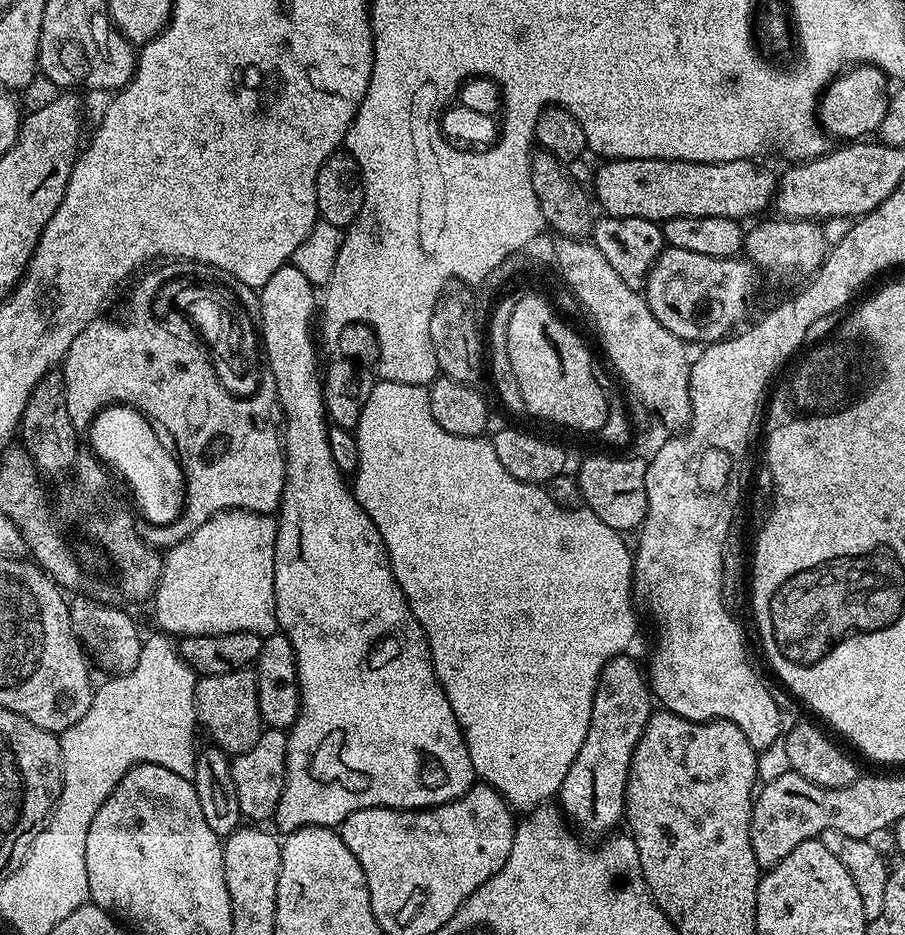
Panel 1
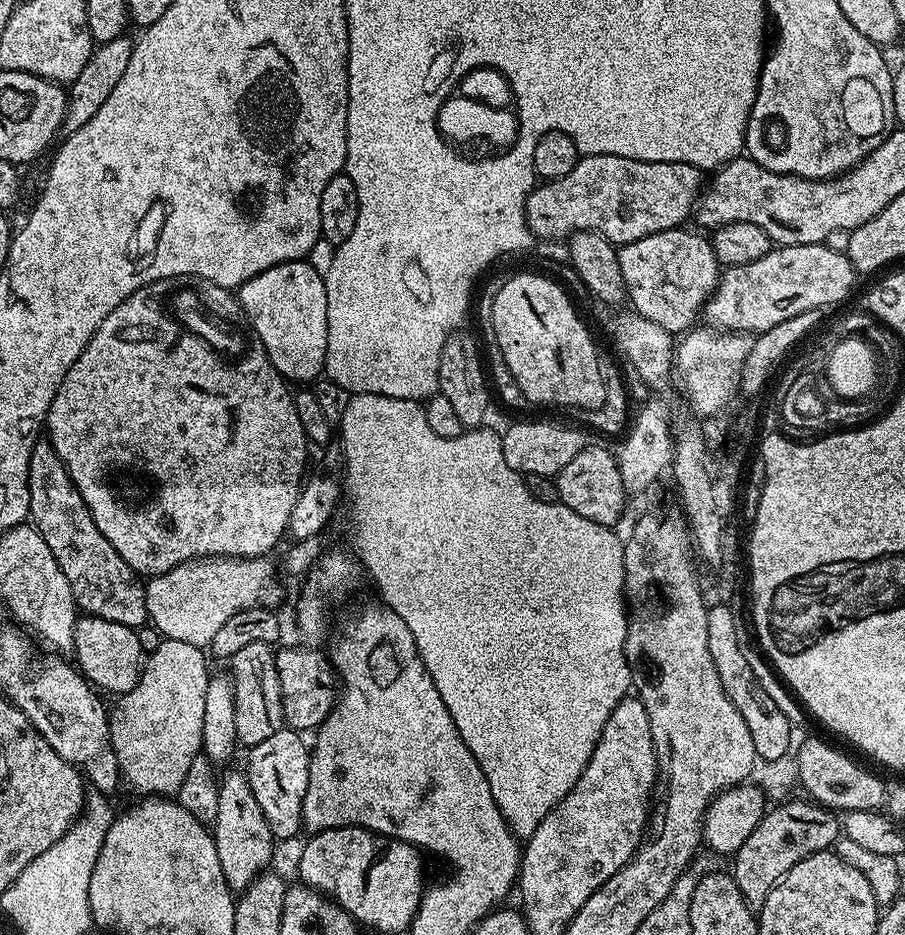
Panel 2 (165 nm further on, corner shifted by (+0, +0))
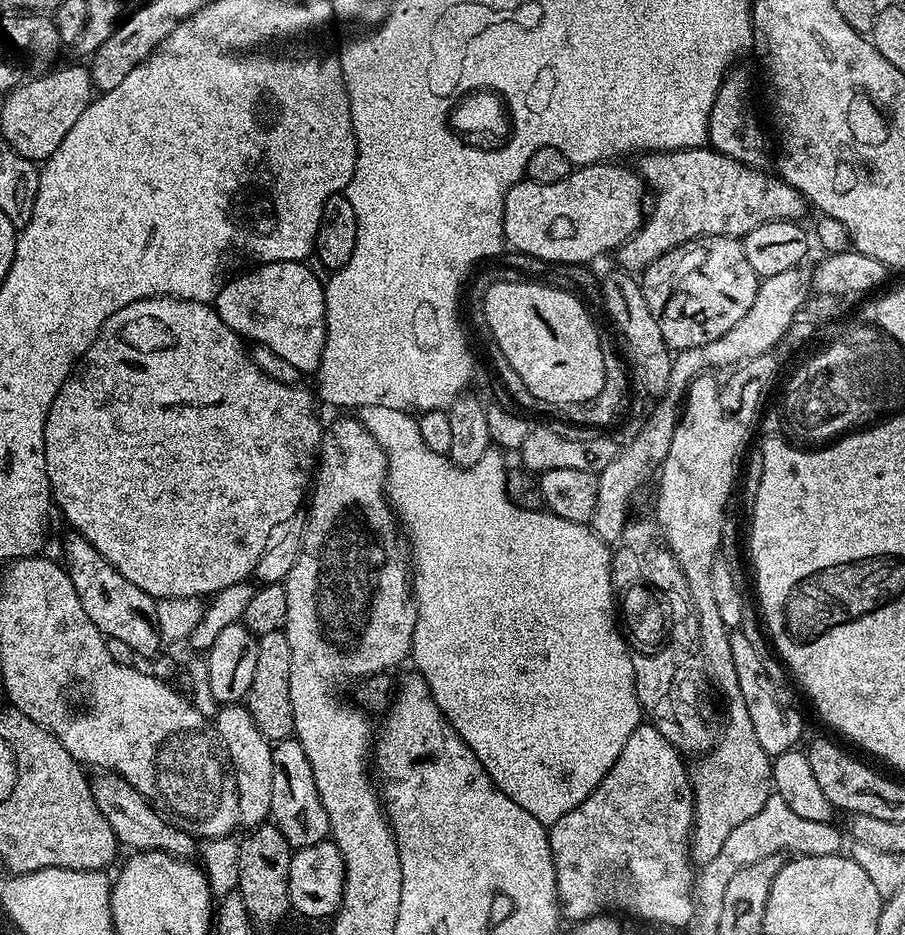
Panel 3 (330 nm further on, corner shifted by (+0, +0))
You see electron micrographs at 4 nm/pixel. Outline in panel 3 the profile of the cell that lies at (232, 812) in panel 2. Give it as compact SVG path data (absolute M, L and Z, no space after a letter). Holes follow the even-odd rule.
M243 703L223 705L214 719L214 732L226 753L232 777L236 780L240 824L251 830L257 824L265 823L272 814L270 789L274 771L273 745L260 733L258 726L254 726L254 718Z

